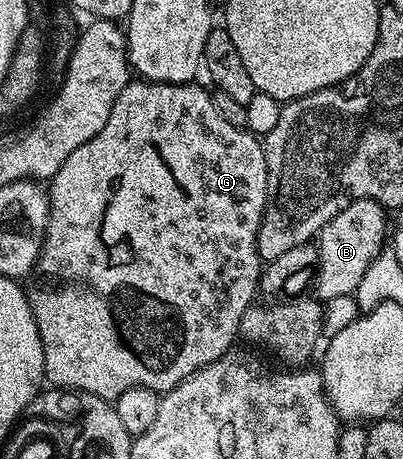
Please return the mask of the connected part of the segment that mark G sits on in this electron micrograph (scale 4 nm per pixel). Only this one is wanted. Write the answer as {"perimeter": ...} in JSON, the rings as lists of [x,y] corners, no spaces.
{"perimeter":[[[131,82],[127,84],[126,89],[116,98],[116,102],[112,106],[112,114],[108,114],[108,122],[104,122],[104,128],[100,130],[100,134],[96,134],[96,138],[88,138],[88,142],[84,142],[84,146],[72,150],[72,154],[68,154],[68,158],[60,166],[60,170],[49,181],[48,195],[50,198],[50,217],[48,218],[48,226],[46,227],[46,237],[42,240],[42,249],[38,255],[38,260],[34,264],[34,270],[28,277],[28,283],[25,285],[24,291],[30,309],[36,320],[36,330],[39,331],[40,342],[44,348],[44,366],[46,367],[46,380],[56,388],[72,388],[87,397],[113,402],[117,400],[120,394],[124,394],[124,390],[129,388],[147,388],[159,394],[171,392],[173,388],[180,382],[184,382],[196,370],[200,370],[204,366],[208,366],[212,362],[216,362],[216,358],[223,356],[225,352],[231,351],[235,347],[234,339],[239,339],[240,333],[238,327],[244,318],[244,314],[252,306],[250,300],[260,292],[260,281],[262,278],[263,261],[258,258],[258,228],[262,224],[262,212],[266,209],[266,187],[268,186],[268,174],[266,173],[266,149],[263,141],[255,136],[253,132],[246,128],[237,128],[232,126],[232,122],[228,122],[220,114],[220,110],[216,110],[214,105],[214,97],[208,91],[198,85],[198,82],[188,84],[152,84],[149,82]]]}

